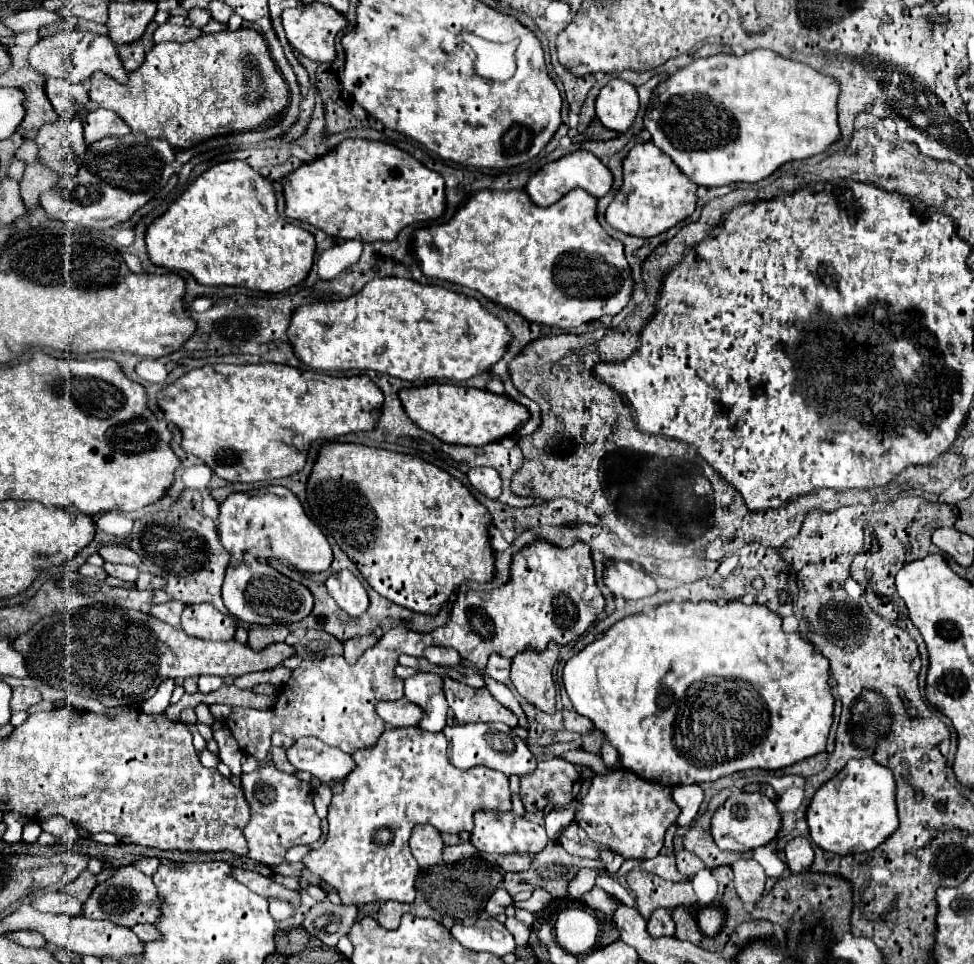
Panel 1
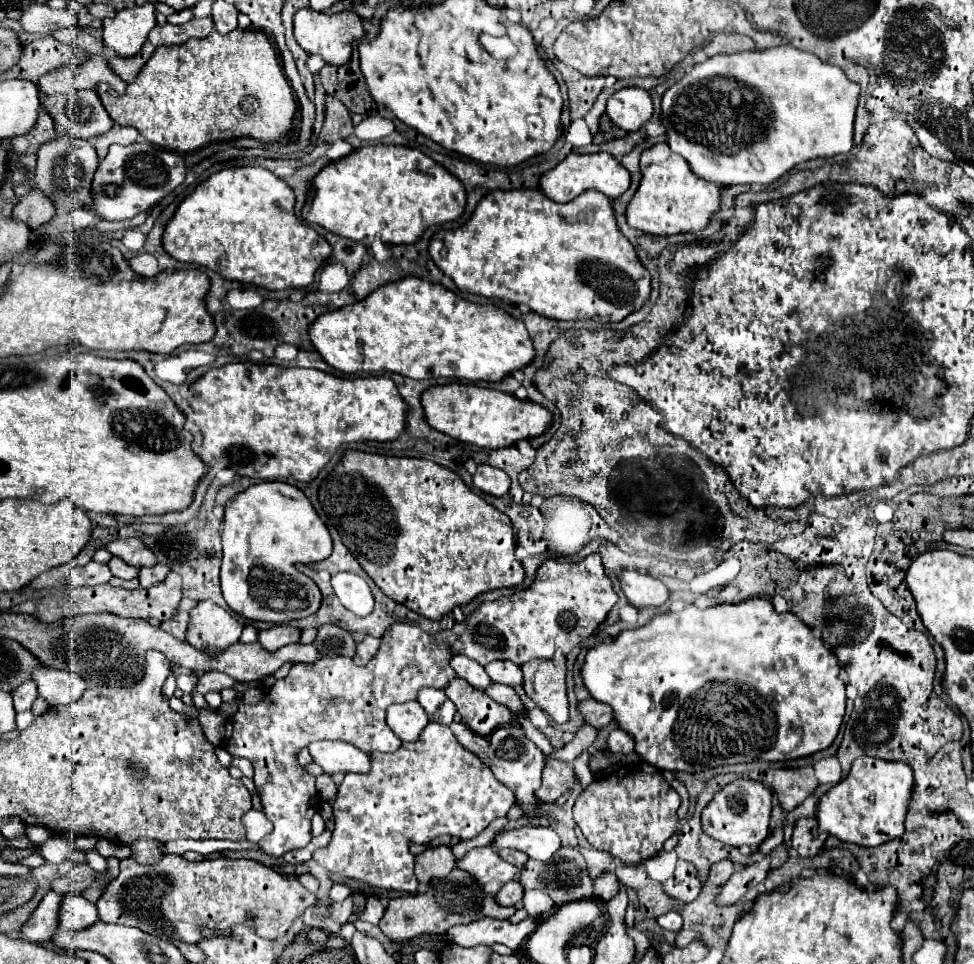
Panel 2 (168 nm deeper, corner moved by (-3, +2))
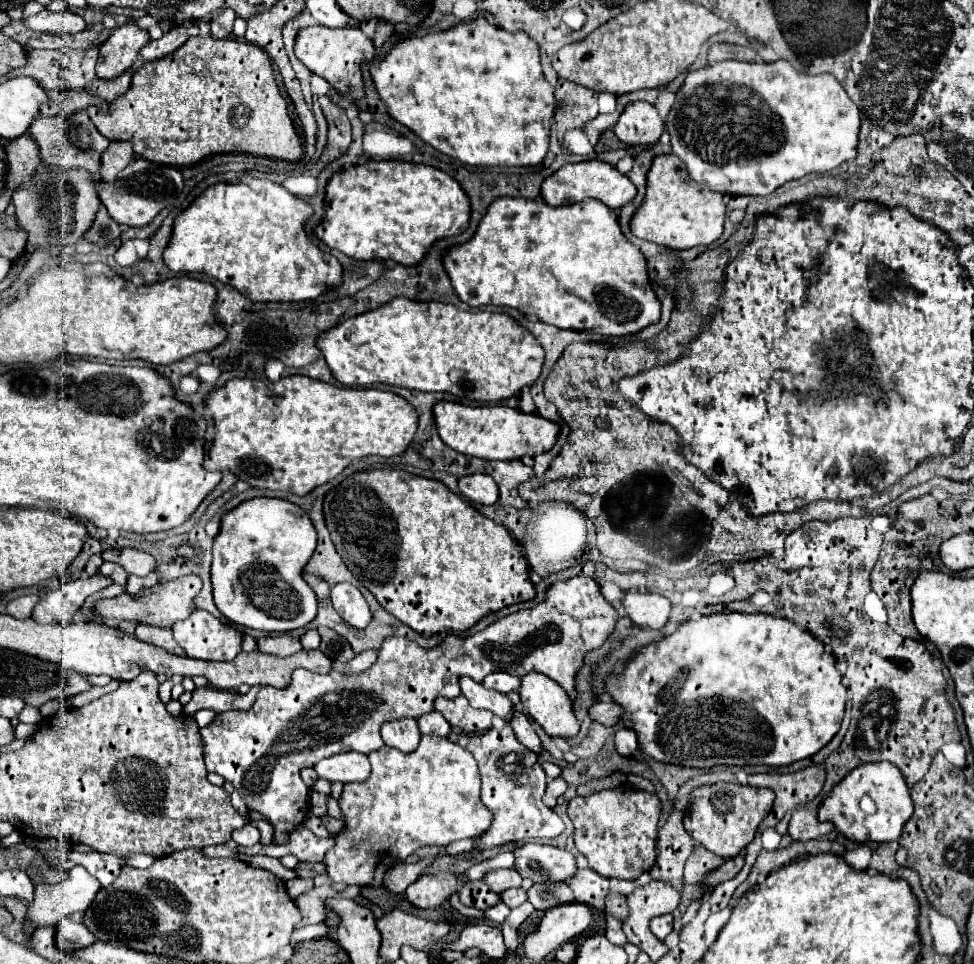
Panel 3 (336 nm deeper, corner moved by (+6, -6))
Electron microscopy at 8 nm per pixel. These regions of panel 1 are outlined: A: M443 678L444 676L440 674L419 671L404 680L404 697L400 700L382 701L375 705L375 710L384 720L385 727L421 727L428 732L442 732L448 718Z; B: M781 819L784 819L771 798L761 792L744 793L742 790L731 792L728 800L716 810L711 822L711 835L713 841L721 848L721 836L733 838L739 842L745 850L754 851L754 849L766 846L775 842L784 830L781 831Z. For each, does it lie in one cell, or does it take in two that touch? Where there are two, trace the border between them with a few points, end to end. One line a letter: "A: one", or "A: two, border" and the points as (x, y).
A: two, border (403, 697), (416, 703), (422, 710), (418, 726)
B: one

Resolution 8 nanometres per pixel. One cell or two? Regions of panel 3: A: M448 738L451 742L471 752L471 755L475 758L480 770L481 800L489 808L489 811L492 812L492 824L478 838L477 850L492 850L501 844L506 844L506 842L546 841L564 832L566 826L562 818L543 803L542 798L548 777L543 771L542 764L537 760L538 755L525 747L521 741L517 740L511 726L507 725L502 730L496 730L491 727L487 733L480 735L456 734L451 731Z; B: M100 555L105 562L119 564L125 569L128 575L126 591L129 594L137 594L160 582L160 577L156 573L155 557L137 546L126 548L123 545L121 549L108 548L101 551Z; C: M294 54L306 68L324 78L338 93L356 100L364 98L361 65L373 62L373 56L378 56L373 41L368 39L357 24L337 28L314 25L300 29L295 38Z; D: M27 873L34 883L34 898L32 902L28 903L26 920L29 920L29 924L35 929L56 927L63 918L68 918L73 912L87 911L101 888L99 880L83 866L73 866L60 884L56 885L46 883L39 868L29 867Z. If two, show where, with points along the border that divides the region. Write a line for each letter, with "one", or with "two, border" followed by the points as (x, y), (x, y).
A: one
B: two, border (155, 571), (150, 571), (141, 576), (128, 575)
C: one
D: one

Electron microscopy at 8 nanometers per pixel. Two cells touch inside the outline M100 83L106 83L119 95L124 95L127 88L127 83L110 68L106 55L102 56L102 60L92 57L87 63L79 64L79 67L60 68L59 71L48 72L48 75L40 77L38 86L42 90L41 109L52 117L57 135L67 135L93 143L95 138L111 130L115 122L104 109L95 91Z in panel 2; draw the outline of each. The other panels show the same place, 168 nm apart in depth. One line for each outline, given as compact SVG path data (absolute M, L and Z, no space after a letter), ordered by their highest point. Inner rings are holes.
M106 55L102 56L102 60L92 57L79 67L48 72L48 75L40 77L38 86L46 95L69 95L87 89L95 90L100 83L106 83L119 95L124 95L127 88L127 83L110 68Z
M87 89L69 95L41 93L40 99L41 109L52 117L57 135L93 143L115 124L95 90Z

